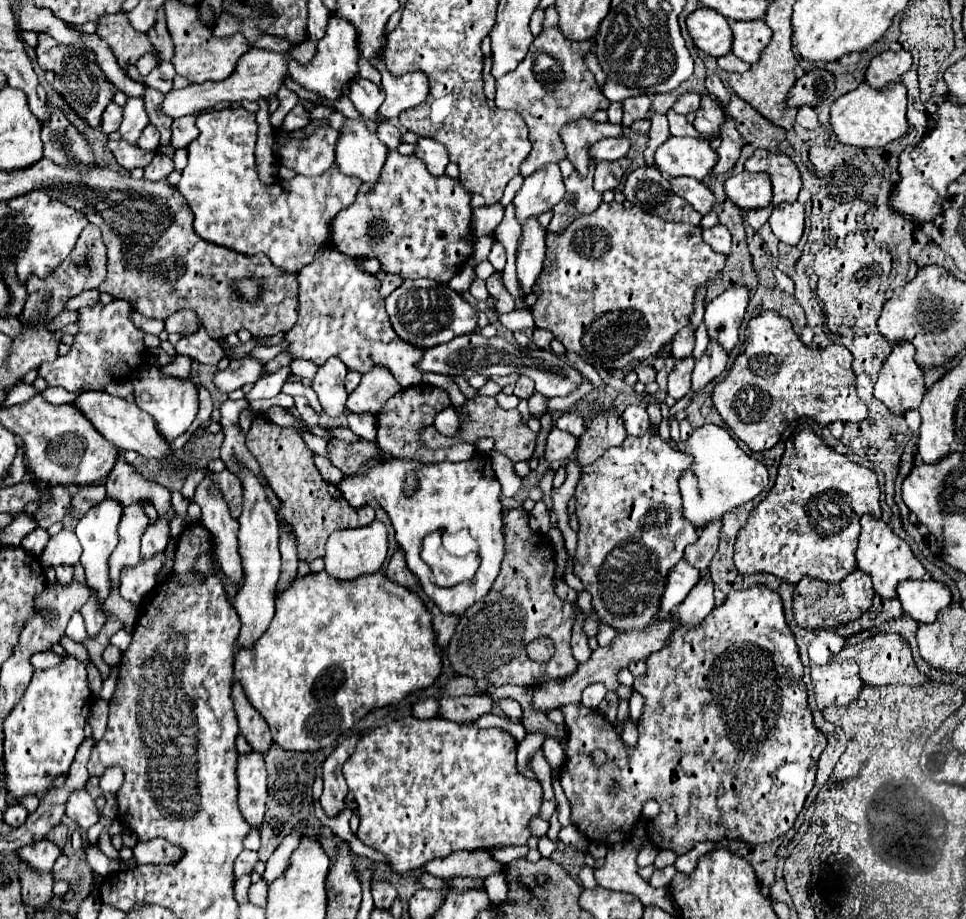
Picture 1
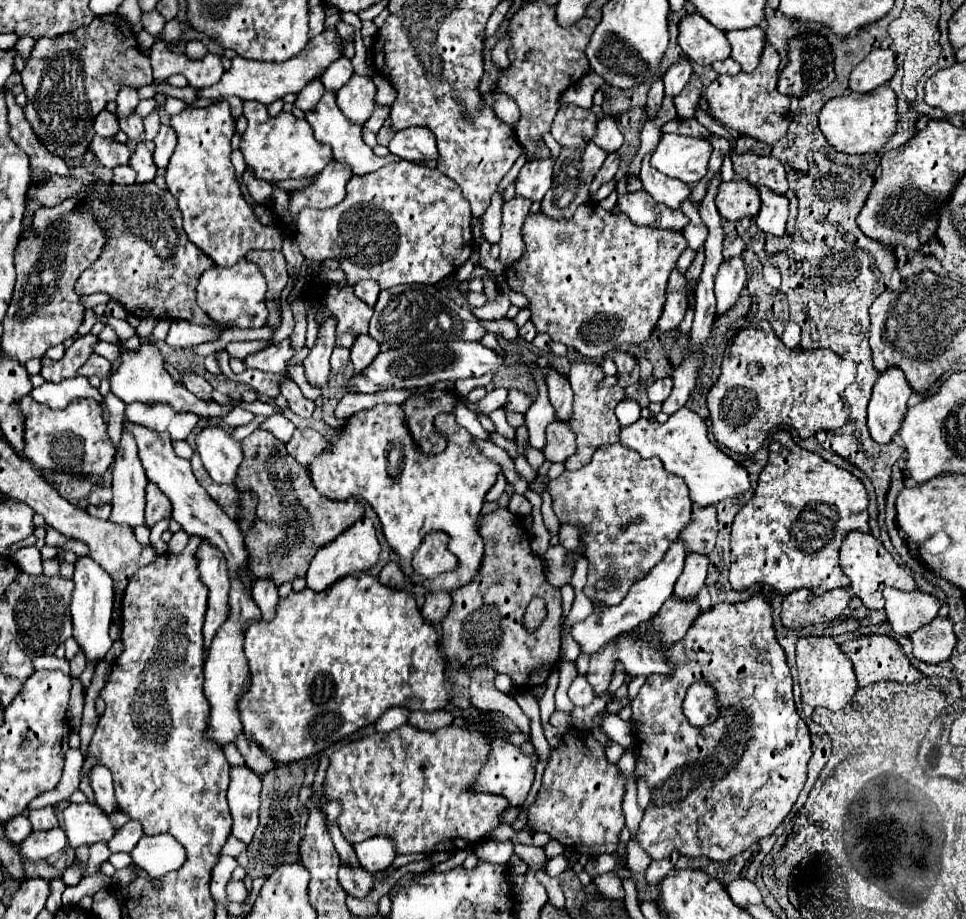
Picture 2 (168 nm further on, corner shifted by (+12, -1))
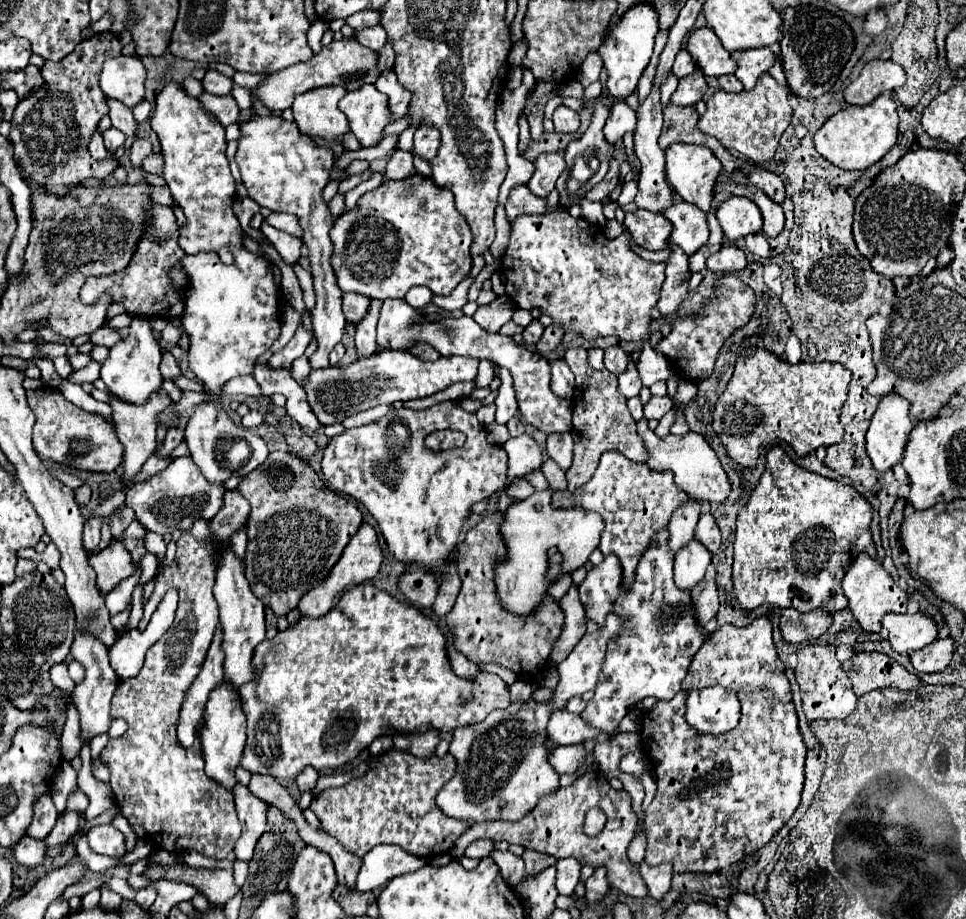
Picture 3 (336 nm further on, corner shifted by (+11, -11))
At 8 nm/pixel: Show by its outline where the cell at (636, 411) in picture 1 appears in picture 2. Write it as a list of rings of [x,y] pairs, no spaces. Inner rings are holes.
[[[680,408],[664,424],[640,418],[632,426],[622,428],[620,442],[630,446],[632,450],[636,450],[644,458],[658,456],[668,472],[680,476],[686,482],[686,486],[690,490],[690,500],[698,506],[718,504],[720,500],[734,498],[750,488],[748,472],[744,470],[744,466],[740,466],[730,456],[720,452],[708,440],[704,420],[688,408]]]

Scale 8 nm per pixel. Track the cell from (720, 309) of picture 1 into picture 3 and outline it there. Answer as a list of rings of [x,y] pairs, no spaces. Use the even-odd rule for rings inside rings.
[[[723,246],[717,254],[713,254],[707,260],[707,270],[711,270],[717,276],[739,272],[745,266],[747,266],[747,258],[745,258],[743,250],[739,250],[735,246]]]

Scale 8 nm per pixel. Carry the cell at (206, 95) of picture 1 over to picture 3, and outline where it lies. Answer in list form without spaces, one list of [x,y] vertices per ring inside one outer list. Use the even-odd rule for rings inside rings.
[[[343,38],[339,42],[331,42],[329,46],[323,46],[309,62],[299,62],[297,66],[289,66],[285,70],[267,74],[267,78],[257,88],[253,88],[253,94],[271,112],[283,112],[291,108],[297,94],[303,94],[321,86],[331,86],[331,84],[345,86],[347,90],[357,90],[363,84],[373,84],[379,74],[381,72],[377,70],[377,54],[361,46],[359,42]]]

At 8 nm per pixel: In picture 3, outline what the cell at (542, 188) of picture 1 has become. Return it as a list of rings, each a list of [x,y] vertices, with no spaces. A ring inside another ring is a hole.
[[[551,152],[551,154],[539,154],[535,160],[535,172],[529,180],[529,190],[537,198],[547,198],[549,192],[553,192],[555,182],[559,174],[565,170],[563,152]]]

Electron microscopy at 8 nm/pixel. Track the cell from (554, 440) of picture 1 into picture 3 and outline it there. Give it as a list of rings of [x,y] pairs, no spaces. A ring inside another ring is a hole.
[[[569,432],[565,434],[549,434],[547,436],[547,454],[561,466],[561,470],[569,470],[573,464],[573,438]]]

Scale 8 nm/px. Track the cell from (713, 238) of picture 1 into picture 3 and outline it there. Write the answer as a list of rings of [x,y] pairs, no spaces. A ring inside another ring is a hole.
[[[679,200],[669,210],[665,210],[663,216],[669,218],[675,226],[669,242],[677,244],[687,256],[693,256],[707,242],[709,228],[701,208]]]

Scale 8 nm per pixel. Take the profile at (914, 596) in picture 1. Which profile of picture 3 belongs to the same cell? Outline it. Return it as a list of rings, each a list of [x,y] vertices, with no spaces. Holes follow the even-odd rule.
[[[925,612],[915,614],[885,614],[883,628],[889,632],[891,648],[899,654],[911,654],[929,646],[937,638],[937,624]]]

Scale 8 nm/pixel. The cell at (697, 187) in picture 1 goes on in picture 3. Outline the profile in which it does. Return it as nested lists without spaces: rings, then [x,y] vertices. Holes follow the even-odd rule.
[[[653,88],[647,100],[637,108],[637,128],[635,128],[635,154],[641,162],[641,174],[639,174],[639,192],[635,196],[635,204],[639,208],[651,210],[651,212],[663,212],[669,206],[675,204],[675,194],[671,186],[665,180],[663,166],[665,166],[665,154],[657,144],[657,138],[661,134],[661,124],[663,124],[663,110],[659,104],[659,90]]]

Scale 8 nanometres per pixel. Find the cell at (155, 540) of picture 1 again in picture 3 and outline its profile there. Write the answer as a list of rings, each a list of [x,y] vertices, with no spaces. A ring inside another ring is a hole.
[[[191,456],[185,458],[175,458],[163,472],[155,474],[153,478],[135,484],[133,488],[127,488],[127,498],[125,504],[133,508],[137,514],[137,520],[151,532],[157,534],[167,534],[173,532],[177,526],[185,528],[193,518],[213,518],[217,510],[221,508],[225,494],[225,486],[213,486],[205,480],[197,464],[193,462]]]

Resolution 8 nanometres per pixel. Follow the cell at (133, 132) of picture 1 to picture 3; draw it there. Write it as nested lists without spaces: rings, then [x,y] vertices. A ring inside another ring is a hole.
[[[121,56],[107,60],[101,70],[101,90],[105,96],[119,100],[127,108],[143,102],[145,66],[137,56]]]

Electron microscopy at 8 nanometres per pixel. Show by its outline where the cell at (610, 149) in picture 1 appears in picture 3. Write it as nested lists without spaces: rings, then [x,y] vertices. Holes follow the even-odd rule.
[[[617,102],[611,108],[611,114],[609,114],[609,118],[605,122],[605,128],[603,128],[605,140],[611,142],[611,144],[617,144],[623,138],[625,132],[635,130],[635,124],[637,124],[635,110],[631,110],[625,102]]]

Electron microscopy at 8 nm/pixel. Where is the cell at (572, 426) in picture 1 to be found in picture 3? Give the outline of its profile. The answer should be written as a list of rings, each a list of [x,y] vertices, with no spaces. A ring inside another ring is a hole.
[[[565,360],[551,362],[551,390],[559,398],[571,398],[575,390],[575,376],[565,364]]]

